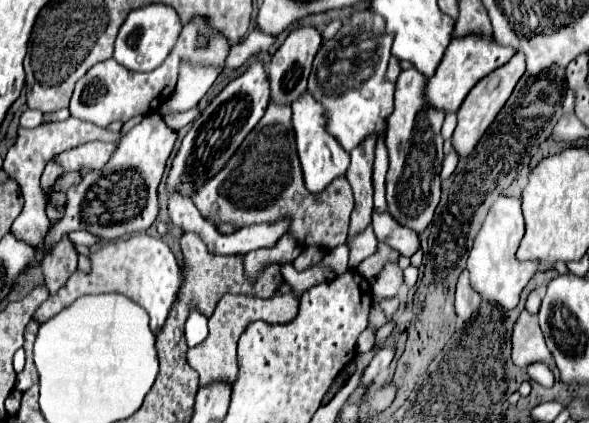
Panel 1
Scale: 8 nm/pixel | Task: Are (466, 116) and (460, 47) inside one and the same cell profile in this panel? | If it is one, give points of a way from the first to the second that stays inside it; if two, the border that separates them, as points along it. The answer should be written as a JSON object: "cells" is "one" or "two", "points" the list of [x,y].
{"cells":"two","points":[[457,113],[471,88],[481,78],[490,74],[499,66],[506,64],[516,53]]}

